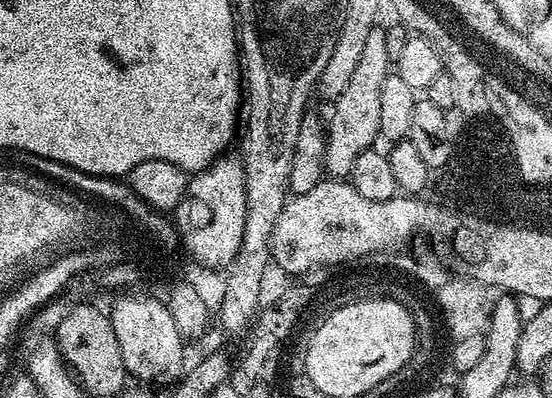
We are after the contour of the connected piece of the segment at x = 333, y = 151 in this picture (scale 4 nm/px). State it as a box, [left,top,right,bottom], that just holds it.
[323,24,393,176]

